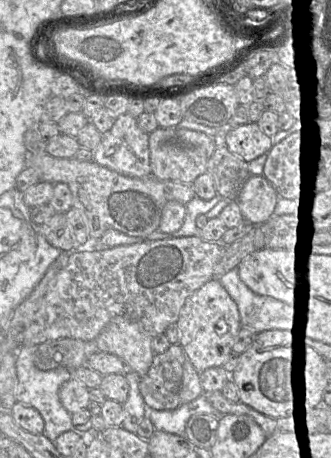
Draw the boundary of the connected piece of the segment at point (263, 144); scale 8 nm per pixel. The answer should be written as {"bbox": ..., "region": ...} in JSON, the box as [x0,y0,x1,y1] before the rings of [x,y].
{"bbox":[225,122,272,162],"region":[[[249,122],[236,128],[226,128],[225,145],[231,153],[245,162],[250,162],[267,154],[272,147],[272,142],[256,123]]]}

